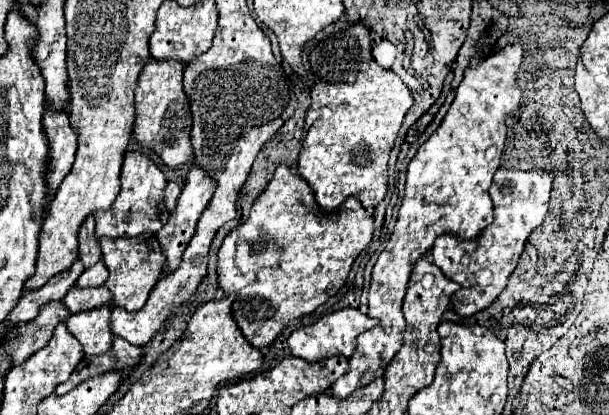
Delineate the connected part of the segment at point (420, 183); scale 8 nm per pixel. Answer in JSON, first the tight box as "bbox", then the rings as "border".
{"bbox":[332,34,524,398],"border":[[[484,34],[476,42],[476,56],[470,60],[444,120],[408,164],[406,190],[398,210],[398,220],[386,248],[374,264],[370,280],[368,314],[380,320],[380,328],[366,330],[358,336],[358,346],[352,358],[348,358],[348,372],[332,384],[332,394],[336,398],[350,396],[352,390],[382,376],[392,356],[400,350],[406,326],[402,300],[416,260],[432,248],[440,234],[474,238],[494,220],[488,188],[494,172],[500,168],[500,156],[508,132],[506,116],[522,102],[522,94],[514,84],[524,50],[520,44],[506,44],[504,48],[486,54],[486,38],[488,36]]]}

